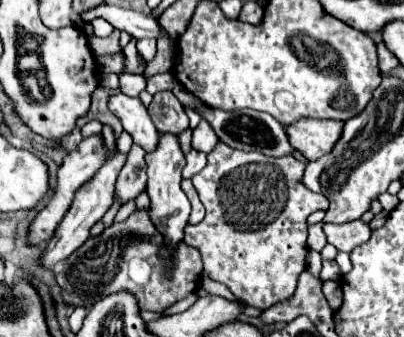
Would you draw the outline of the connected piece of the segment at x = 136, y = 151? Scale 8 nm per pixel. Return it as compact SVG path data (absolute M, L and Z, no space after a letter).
M132 145L128 159L116 181L116 195L120 197L122 203L126 203L128 199L136 199L136 195L146 189L144 155L146 155L146 151L140 145Z

